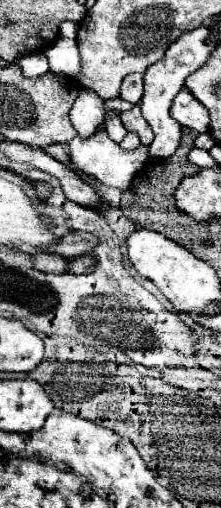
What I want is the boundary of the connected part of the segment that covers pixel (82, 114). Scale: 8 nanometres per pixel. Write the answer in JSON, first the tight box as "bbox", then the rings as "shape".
{"bbox":[71,89,105,139],"shape":[[[83,89],[71,109],[71,123],[77,129],[79,137],[83,139],[91,137],[99,129],[103,119],[105,119],[105,111],[101,107],[101,99],[93,91]]]}

